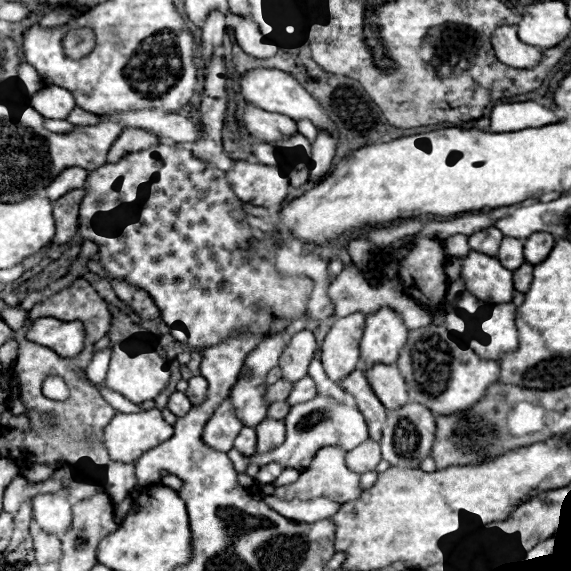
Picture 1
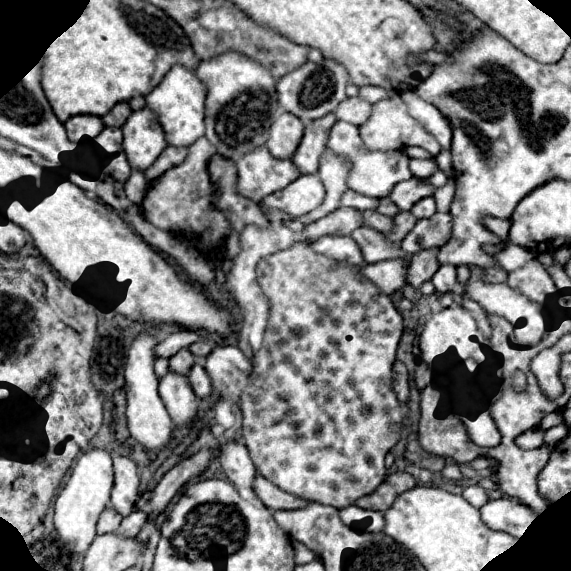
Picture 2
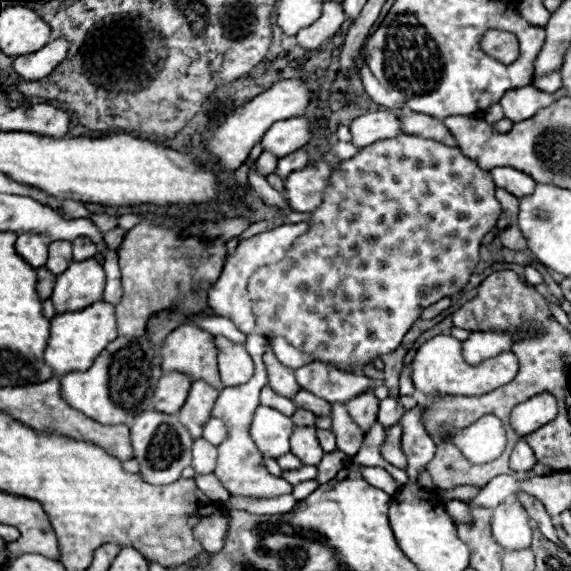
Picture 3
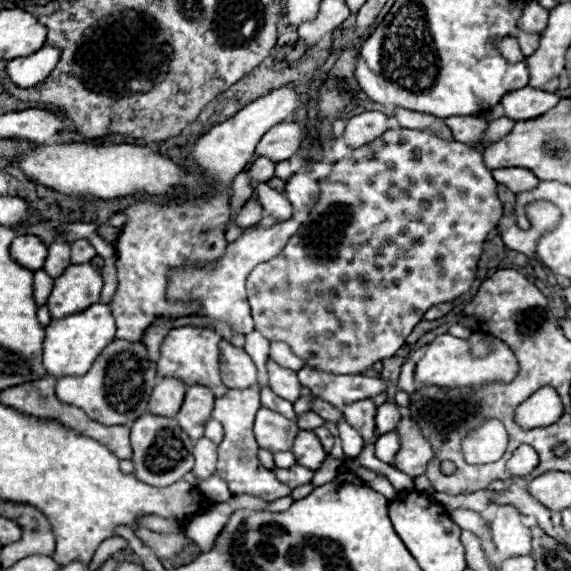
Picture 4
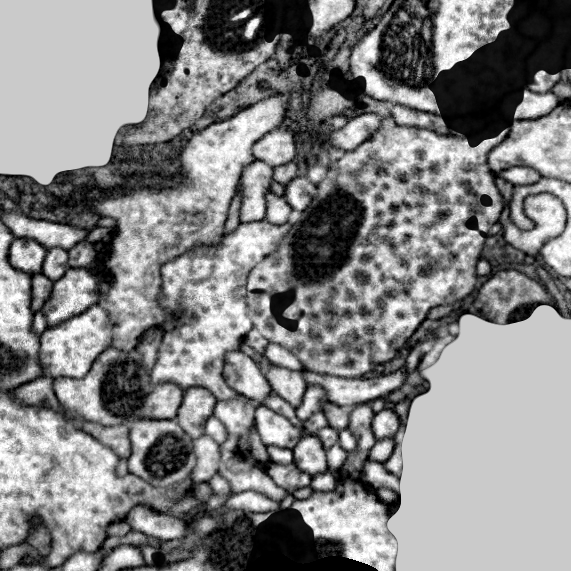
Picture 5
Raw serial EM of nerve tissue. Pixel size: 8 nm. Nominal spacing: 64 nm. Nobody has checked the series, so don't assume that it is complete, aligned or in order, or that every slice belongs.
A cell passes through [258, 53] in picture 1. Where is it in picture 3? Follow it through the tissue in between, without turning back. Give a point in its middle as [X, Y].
[333, 14]

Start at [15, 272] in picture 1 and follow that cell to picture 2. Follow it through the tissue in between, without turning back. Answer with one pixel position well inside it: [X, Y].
[476, 496]

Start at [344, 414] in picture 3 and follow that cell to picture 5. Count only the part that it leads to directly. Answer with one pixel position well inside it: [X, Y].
[348, 441]

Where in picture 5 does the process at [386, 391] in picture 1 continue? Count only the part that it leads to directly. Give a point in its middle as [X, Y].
[164, 402]

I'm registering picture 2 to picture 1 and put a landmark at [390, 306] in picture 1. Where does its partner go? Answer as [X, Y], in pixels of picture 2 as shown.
[227, 195]

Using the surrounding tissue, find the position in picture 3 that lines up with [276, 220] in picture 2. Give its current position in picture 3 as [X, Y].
[232, 324]

